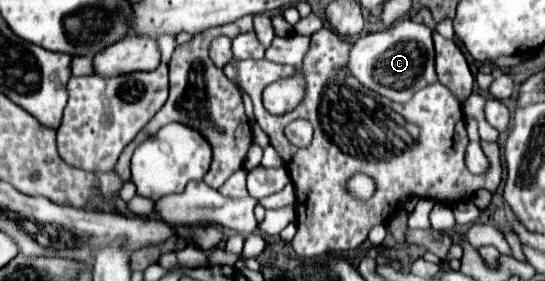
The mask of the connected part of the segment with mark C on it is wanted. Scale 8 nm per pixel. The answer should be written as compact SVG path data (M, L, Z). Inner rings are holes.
M411 19L397 21L393 27L369 35L361 35L349 51L349 63L347 69L357 81L391 99L397 103L407 103L413 93L427 87L429 83L437 81L435 75L435 51L433 51L433 31L421 23L415 23Z

